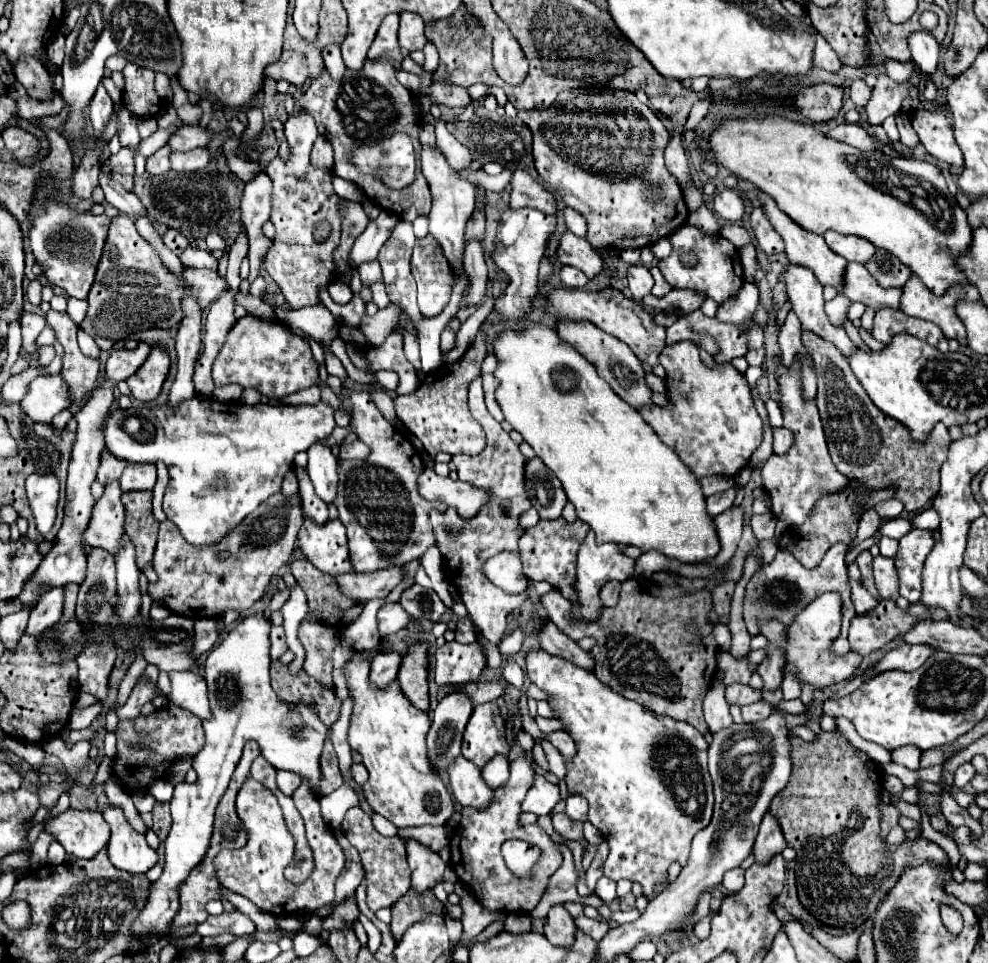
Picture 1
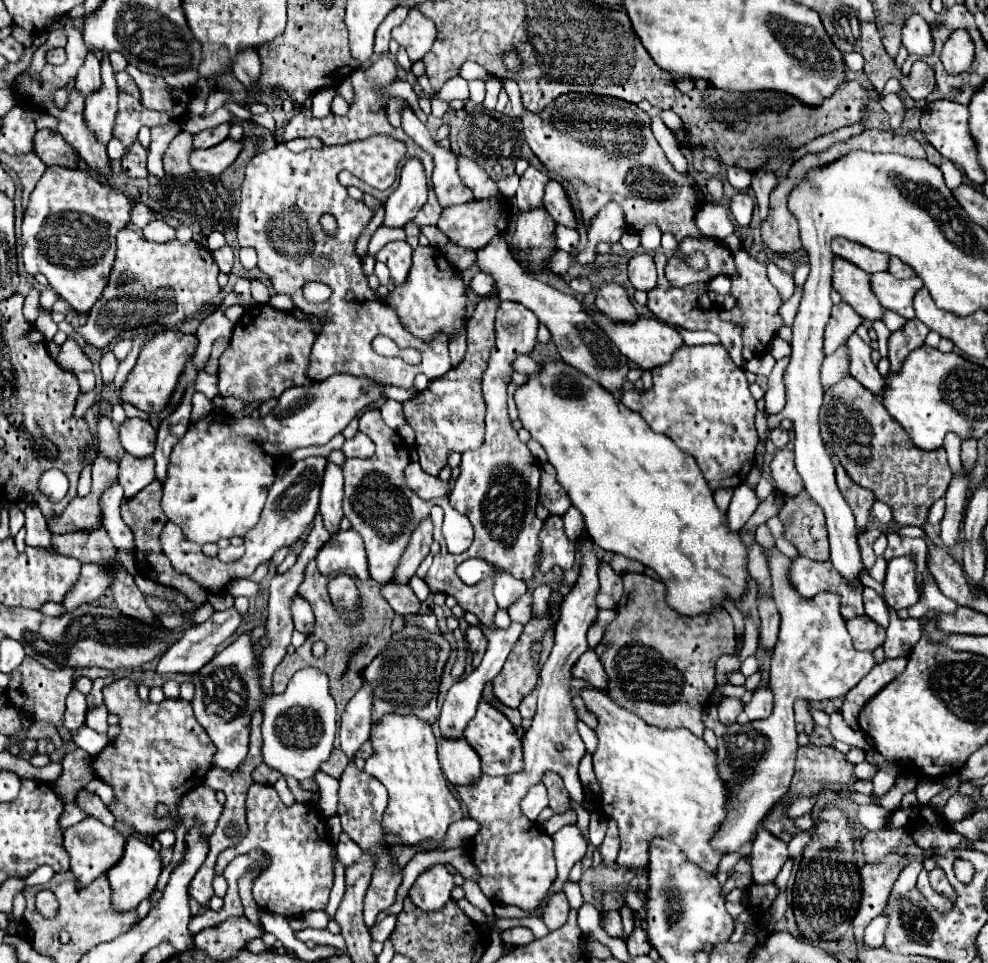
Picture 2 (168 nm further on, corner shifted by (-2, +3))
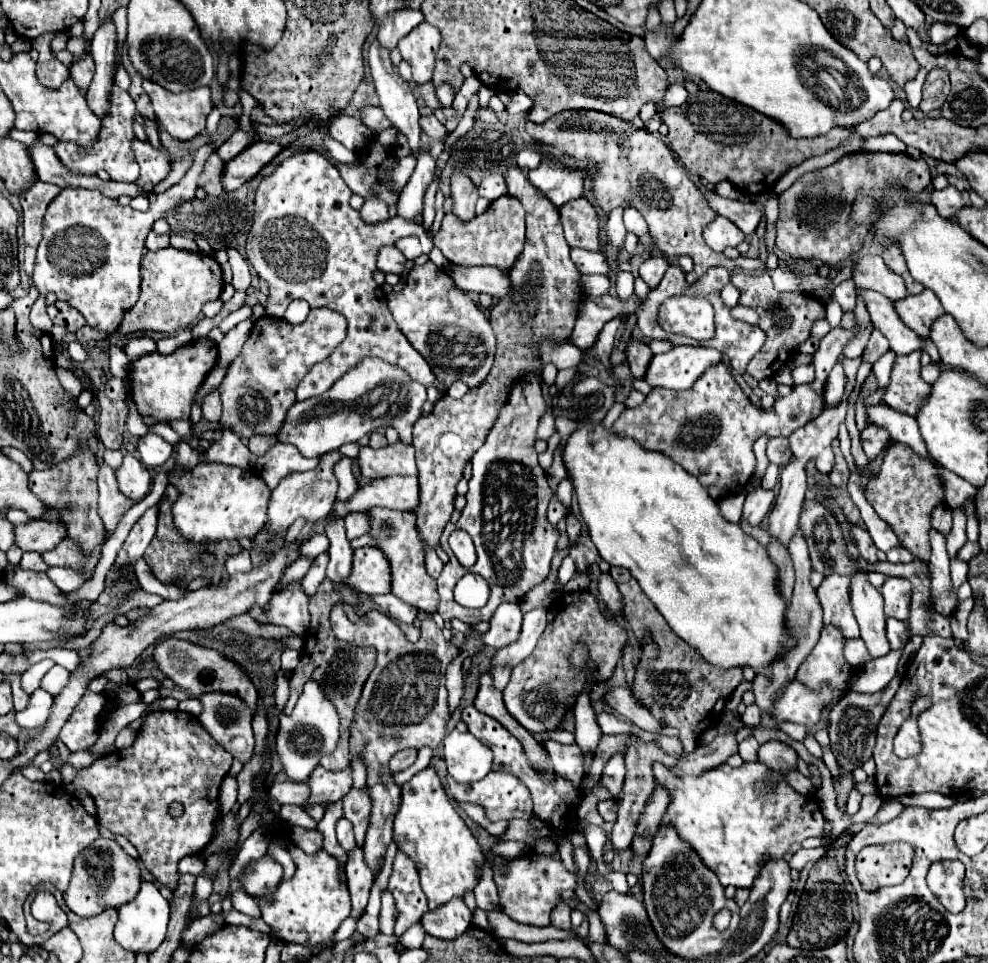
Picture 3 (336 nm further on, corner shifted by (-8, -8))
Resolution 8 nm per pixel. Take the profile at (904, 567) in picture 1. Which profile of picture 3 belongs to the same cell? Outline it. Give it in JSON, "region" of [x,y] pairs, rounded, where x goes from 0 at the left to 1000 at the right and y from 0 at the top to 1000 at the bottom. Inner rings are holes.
{"region":[[[907,599],[897,601],[895,607],[893,607],[897,641],[917,645],[919,639],[921,639],[921,618],[923,618],[921,603],[907,601]]]}

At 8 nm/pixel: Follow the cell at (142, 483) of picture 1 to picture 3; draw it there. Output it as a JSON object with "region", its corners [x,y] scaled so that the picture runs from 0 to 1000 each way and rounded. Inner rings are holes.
{"region":[[[132,470],[126,472],[126,481],[117,487],[117,497],[119,497],[121,512],[126,512],[136,520],[146,518],[154,502],[150,487]]]}

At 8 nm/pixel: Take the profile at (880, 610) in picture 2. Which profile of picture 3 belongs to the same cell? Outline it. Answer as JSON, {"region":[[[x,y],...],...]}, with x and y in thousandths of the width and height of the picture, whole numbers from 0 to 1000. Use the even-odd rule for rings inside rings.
{"region":[[[899,643],[897,645],[897,655],[899,655],[899,666],[903,670],[903,674],[913,674],[921,659],[919,659],[919,651],[915,645],[907,645],[907,643]]]}

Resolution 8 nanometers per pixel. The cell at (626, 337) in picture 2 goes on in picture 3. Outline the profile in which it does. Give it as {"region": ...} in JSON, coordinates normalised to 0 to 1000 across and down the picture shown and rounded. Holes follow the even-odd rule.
{"region":[[[682,360],[676,367],[660,371],[652,396],[658,402],[692,406],[698,404],[715,383],[729,377],[729,364],[715,360]]]}

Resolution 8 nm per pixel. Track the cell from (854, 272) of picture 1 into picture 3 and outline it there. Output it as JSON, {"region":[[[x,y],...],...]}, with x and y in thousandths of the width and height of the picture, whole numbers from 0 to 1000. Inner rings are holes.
{"region":[[[939,300],[931,306],[919,306],[917,310],[911,310],[907,315],[907,323],[911,331],[931,350],[939,350],[943,335],[955,327],[951,310],[945,306],[945,302]]]}

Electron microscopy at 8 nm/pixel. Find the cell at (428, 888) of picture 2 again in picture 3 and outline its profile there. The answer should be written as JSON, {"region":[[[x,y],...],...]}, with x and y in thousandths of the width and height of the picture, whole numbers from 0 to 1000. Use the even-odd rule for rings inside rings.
{"region":[[[457,934],[451,942],[443,942],[443,946],[433,946],[427,952],[427,961],[433,971],[457,977],[478,963],[478,946],[470,940],[468,934]]]}

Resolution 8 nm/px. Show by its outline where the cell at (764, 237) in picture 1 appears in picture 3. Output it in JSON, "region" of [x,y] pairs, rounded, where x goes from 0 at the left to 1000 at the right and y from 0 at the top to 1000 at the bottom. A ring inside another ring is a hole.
{"region":[[[879,157],[856,161],[850,167],[846,167],[844,171],[838,171],[834,175],[812,182],[800,196],[789,200],[789,205],[787,205],[789,225],[787,225],[787,232],[785,232],[787,234],[785,256],[800,267],[828,267],[836,275],[848,277],[852,271],[856,271],[860,265],[864,265],[872,259],[872,252],[874,252],[874,248],[879,244],[879,238],[881,238],[881,232],[868,234],[860,227],[860,221],[862,221],[864,209],[868,205],[868,198],[874,196],[877,200],[883,200],[885,207],[893,209],[899,202],[891,194],[899,194],[899,190],[903,190],[903,188],[913,190],[913,194],[917,198],[921,198],[921,202],[927,202],[927,200],[935,198],[941,192],[943,186],[941,186],[941,175],[939,175],[935,165],[923,165],[917,159],[879,159]]]}

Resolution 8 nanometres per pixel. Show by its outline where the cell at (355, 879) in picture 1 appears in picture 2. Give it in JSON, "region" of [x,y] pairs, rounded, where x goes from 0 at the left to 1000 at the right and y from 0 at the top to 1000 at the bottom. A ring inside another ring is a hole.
{"region":[[[346,864],[346,868],[344,868],[344,874],[342,874],[342,879],[340,879],[340,885],[342,885],[342,893],[344,893],[344,897],[346,897],[348,901],[360,897],[360,895],[366,891],[364,879],[360,879],[360,874],[358,874],[352,866],[348,866],[348,864]]]}

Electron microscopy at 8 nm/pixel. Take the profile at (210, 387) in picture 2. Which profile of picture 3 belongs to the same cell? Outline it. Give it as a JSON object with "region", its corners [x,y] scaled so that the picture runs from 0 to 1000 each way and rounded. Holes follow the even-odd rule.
{"region":[[[217,406],[217,408],[213,408],[211,412],[209,412],[209,416],[206,416],[206,421],[204,421],[204,433],[209,435],[209,437],[221,437],[221,431],[225,429],[225,418],[223,418],[223,414],[221,414],[221,406]]]}

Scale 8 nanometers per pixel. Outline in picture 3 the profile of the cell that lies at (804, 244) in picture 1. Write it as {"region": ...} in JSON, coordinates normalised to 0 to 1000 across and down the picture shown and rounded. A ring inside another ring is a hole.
{"region":[[[870,302],[870,306],[877,313],[885,340],[895,346],[895,350],[901,354],[901,362],[907,369],[919,369],[935,362],[933,350],[929,350],[923,342],[919,342],[913,335],[901,310],[897,310],[895,306],[889,306],[887,302]]]}

